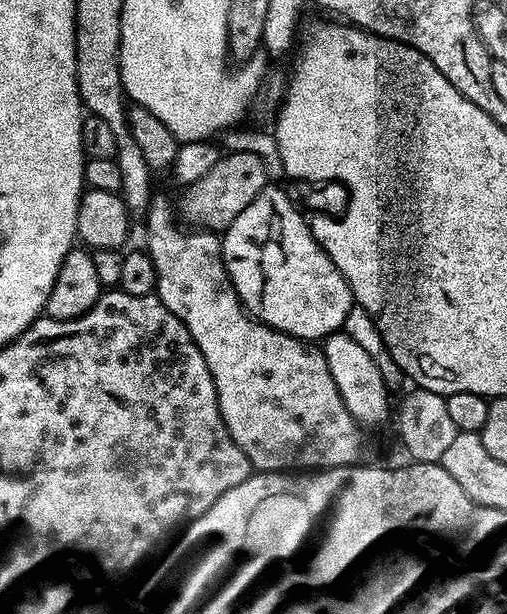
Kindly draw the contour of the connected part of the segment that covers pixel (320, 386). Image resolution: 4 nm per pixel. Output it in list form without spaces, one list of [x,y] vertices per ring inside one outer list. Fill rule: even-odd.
[[[159,194],[152,195],[151,204],[147,207],[145,217],[147,223],[147,244],[145,251],[151,256],[153,266],[157,270],[157,282],[155,292],[159,300],[169,311],[171,311],[179,321],[189,330],[197,350],[205,358],[205,366],[209,366],[209,374],[213,378],[213,386],[217,390],[217,402],[221,410],[221,418],[237,446],[249,458],[252,469],[261,472],[295,472],[296,470],[326,470],[329,468],[373,468],[380,463],[379,460],[387,452],[387,436],[381,429],[375,426],[365,426],[355,416],[350,405],[344,400],[342,394],[337,390],[333,382],[333,376],[329,374],[329,366],[325,358],[321,358],[321,350],[314,343],[306,340],[299,340],[295,336],[290,336],[284,332],[279,332],[271,328],[268,324],[263,324],[250,315],[246,308],[239,303],[239,296],[235,293],[235,288],[231,285],[231,280],[227,277],[227,271],[223,266],[223,245],[220,237],[211,230],[191,230],[181,226],[173,211],[173,204]]]

